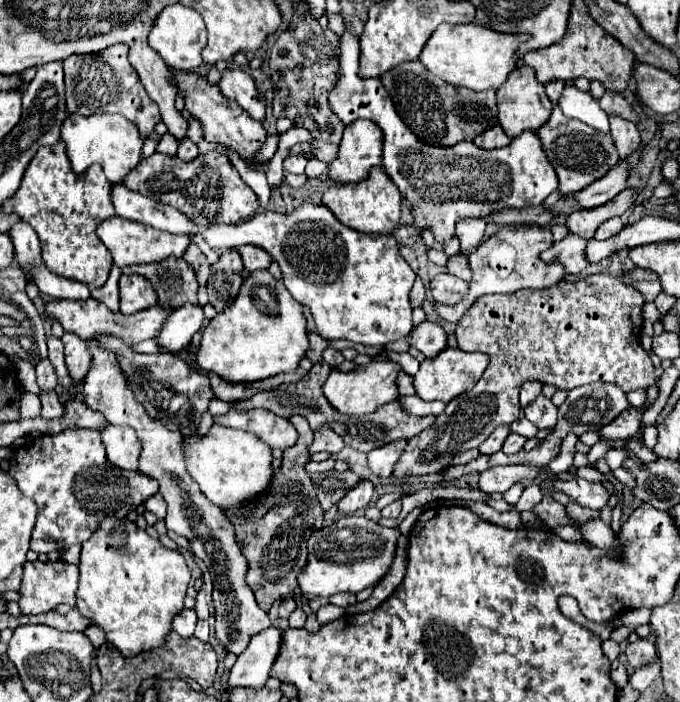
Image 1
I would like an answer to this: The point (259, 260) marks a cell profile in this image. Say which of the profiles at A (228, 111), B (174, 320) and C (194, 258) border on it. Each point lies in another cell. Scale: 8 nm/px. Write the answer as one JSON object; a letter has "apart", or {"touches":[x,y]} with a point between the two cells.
{"A":"apart","B":"apart","C":"apart"}

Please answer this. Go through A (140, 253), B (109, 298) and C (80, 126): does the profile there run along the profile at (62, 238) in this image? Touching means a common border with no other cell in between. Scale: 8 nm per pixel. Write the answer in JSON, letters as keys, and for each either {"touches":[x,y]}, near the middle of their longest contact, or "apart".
{"A":{"touches":[101,240]},"B":{"touches":[106,279]},"C":{"touches":[87,168]}}

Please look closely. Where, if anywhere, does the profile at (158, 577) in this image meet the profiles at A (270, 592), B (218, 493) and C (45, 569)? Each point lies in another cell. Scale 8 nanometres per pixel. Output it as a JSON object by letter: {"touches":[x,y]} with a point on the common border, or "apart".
{"A":"apart","B":"apart","C":{"touches":[77,585]}}

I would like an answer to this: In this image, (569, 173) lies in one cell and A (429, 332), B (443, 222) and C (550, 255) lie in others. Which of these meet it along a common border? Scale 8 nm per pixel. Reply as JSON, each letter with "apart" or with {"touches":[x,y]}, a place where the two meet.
{"A":"apart","B":{"touches":[546,157]},"C":"apart"}

